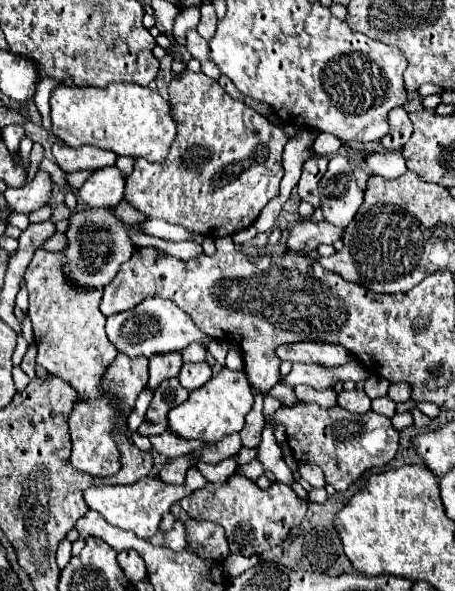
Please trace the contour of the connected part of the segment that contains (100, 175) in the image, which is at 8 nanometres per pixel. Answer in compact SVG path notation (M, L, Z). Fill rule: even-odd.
M117 166L99 168L79 190L79 198L89 208L115 206L123 198L125 180Z

